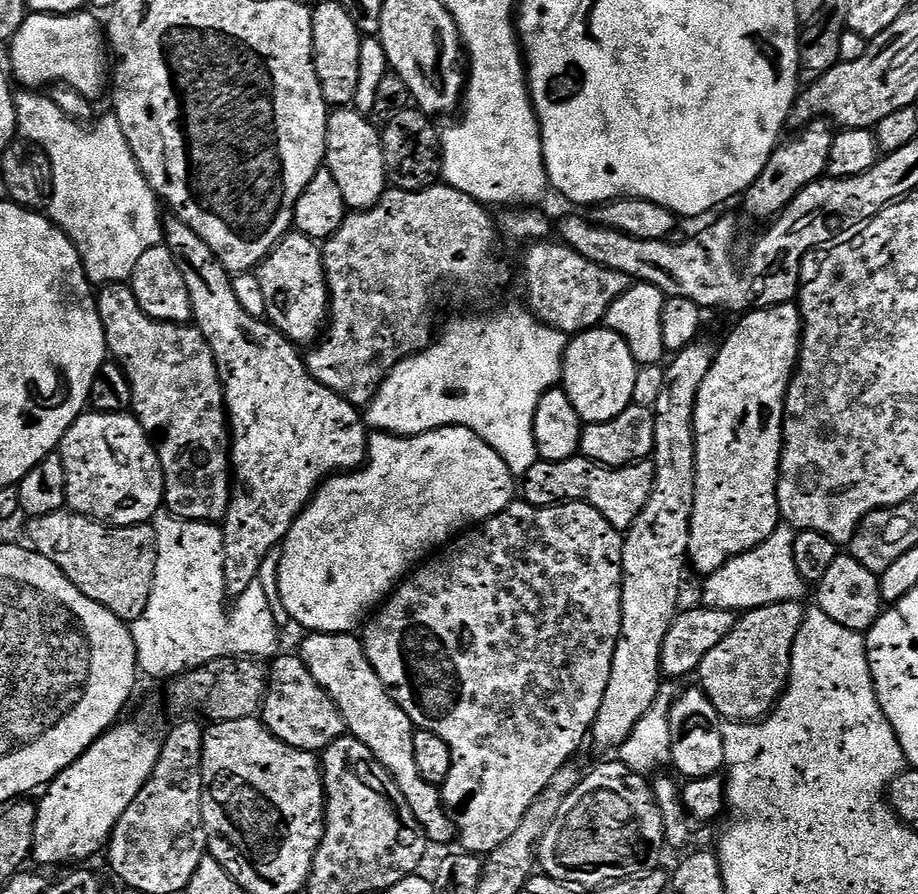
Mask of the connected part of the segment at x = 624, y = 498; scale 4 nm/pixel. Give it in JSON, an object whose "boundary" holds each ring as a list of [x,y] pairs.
{"boundary":[[[577,454],[570,460],[550,462],[537,459],[534,466],[522,478],[522,496],[535,508],[550,508],[553,504],[579,502],[597,508],[618,530],[631,528],[642,514],[652,493],[656,466],[651,459],[627,464],[624,468],[607,468],[593,460],[585,460]]]}

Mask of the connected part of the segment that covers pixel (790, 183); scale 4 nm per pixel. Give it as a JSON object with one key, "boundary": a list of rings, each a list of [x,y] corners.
{"boundary":[[[824,118],[814,120],[792,135],[796,136],[789,135],[787,139],[777,144],[762,174],[758,174],[756,181],[743,193],[744,208],[756,220],[768,222],[779,216],[783,208],[790,206],[790,202],[794,202],[794,198],[798,198],[798,194],[806,190],[806,186],[810,186],[827,173],[834,135],[829,121]]]}

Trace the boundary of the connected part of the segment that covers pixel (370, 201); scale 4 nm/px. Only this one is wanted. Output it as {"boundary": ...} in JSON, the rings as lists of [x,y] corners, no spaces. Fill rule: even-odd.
{"boundary":[[[344,106],[328,117],[328,155],[326,168],[334,174],[338,190],[342,190],[345,205],[352,210],[373,208],[384,197],[390,184],[388,167],[384,161],[381,133],[371,124],[365,113]]]}

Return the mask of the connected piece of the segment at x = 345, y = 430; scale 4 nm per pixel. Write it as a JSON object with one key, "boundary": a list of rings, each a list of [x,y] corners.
{"boundary":[[[169,219],[164,225],[164,235],[166,237],[166,247],[170,254],[178,262],[178,270],[182,270],[182,278],[186,278],[186,286],[190,290],[190,302],[192,303],[192,320],[195,327],[199,328],[201,334],[206,338],[210,350],[214,354],[214,362],[218,366],[220,380],[224,384],[224,407],[228,410],[230,421],[230,435],[232,437],[232,497],[227,514],[224,515],[222,527],[224,529],[224,591],[229,597],[238,598],[250,590],[252,584],[257,583],[259,570],[262,569],[262,562],[270,554],[270,550],[281,547],[282,541],[287,537],[288,531],[294,526],[294,522],[304,512],[304,507],[310,503],[316,494],[316,489],[333,474],[341,472],[351,472],[363,465],[368,459],[368,438],[369,429],[366,427],[365,417],[361,409],[350,403],[346,398],[342,398],[334,390],[330,390],[318,382],[308,373],[308,365],[303,355],[299,356],[297,345],[293,344],[288,337],[279,332],[274,325],[268,323],[267,319],[246,314],[242,302],[238,302],[236,291],[232,285],[233,277],[224,269],[222,262],[206,246],[190,226],[186,226],[180,220]]]}

